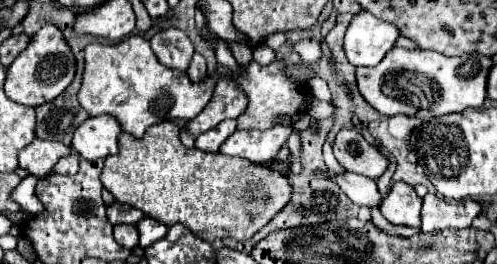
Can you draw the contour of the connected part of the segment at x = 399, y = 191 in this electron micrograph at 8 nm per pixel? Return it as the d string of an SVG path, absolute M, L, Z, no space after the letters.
M402 181L392 183L388 197L382 201L382 215L392 225L408 225L408 227L420 227L420 209L422 199L416 195L416 191Z

